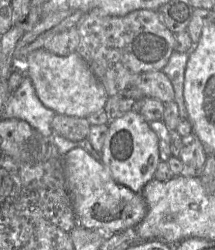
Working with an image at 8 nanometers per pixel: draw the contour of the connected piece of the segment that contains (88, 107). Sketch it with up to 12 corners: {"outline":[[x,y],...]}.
{"outline":[[76,51],[26,58],[44,106],[87,118],[104,109],[103,84]]}

